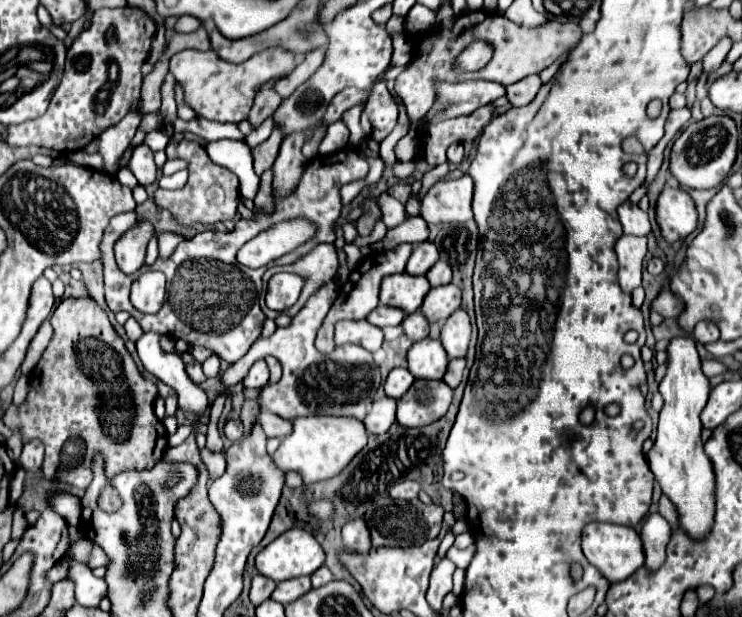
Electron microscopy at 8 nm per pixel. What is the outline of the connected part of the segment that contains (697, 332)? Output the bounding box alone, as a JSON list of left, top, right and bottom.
[694,323,716,343]

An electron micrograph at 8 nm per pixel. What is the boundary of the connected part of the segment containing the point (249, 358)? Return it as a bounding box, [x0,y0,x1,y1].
[223,283,380,421]

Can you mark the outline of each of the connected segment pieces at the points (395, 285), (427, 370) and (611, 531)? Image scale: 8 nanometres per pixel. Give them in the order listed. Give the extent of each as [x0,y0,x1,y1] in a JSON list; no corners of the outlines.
[[380,273,430,315],[408,337,448,379],[582,521,644,583]]

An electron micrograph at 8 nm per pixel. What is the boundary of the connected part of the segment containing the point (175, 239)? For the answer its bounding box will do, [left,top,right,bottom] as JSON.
[158,235,182,259]

